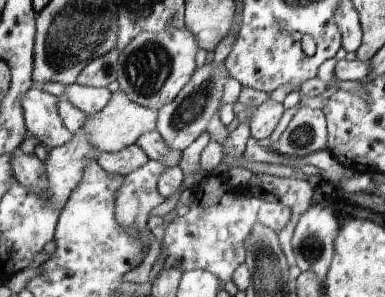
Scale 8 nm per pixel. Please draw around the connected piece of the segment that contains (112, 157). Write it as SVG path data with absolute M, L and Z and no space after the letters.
M133 144L117 153L101 153L96 161L106 174L126 177L142 168L149 158Z

